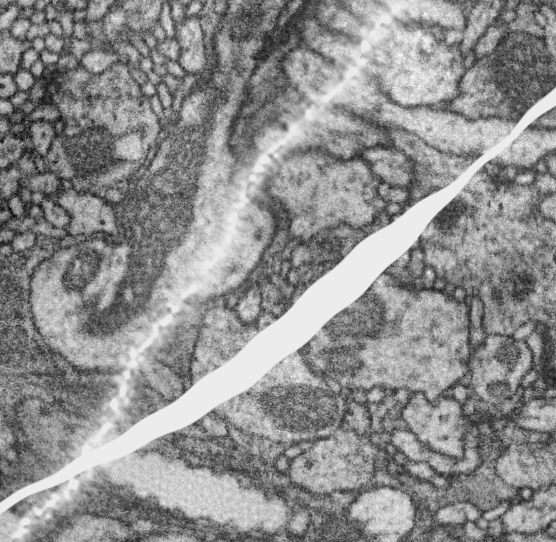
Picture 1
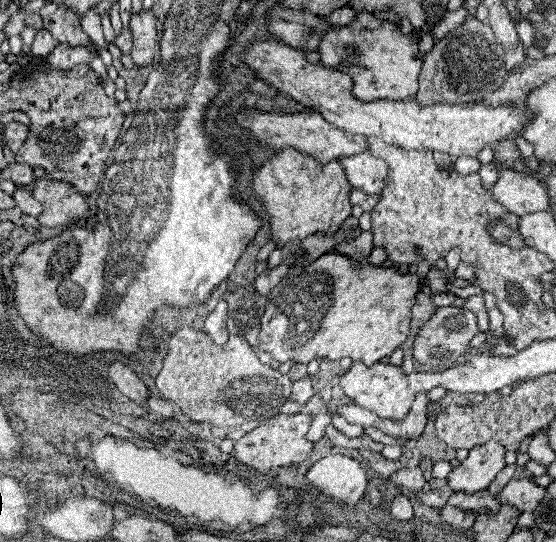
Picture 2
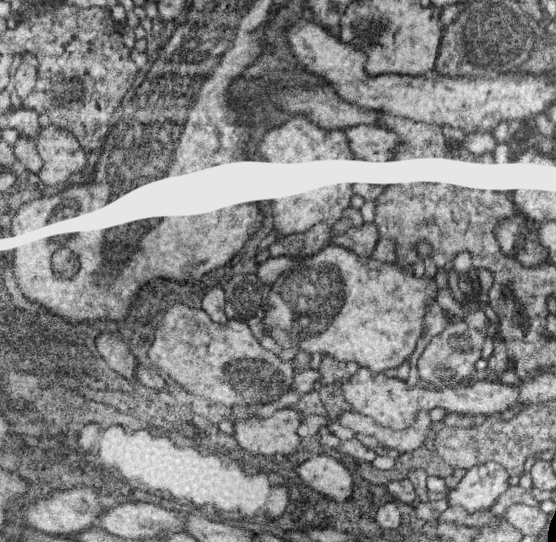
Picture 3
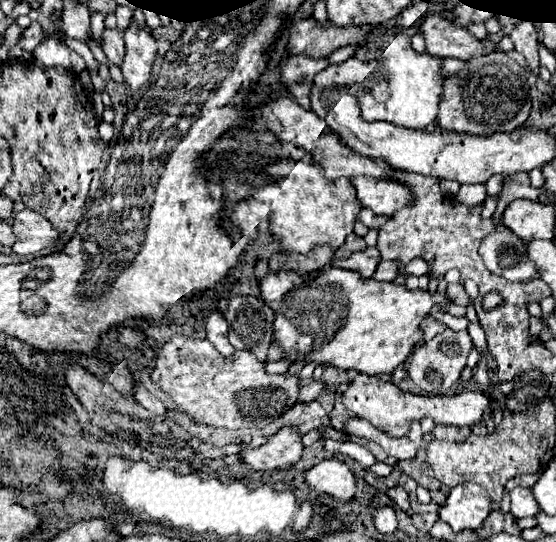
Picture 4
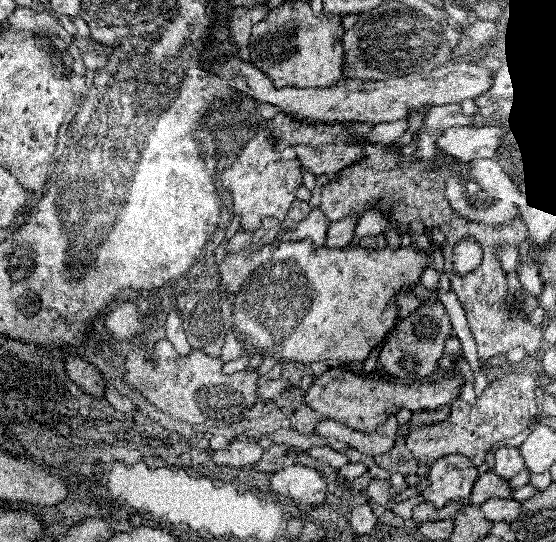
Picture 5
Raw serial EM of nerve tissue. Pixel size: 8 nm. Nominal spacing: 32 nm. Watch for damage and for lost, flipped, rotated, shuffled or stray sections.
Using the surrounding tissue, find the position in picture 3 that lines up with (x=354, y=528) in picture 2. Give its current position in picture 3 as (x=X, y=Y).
(x=333, y=531)

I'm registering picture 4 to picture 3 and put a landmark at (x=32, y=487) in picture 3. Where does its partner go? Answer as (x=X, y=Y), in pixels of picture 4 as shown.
(x=36, y=520)

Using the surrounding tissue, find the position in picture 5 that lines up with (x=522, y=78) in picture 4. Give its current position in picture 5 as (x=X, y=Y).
(x=429, y=21)

